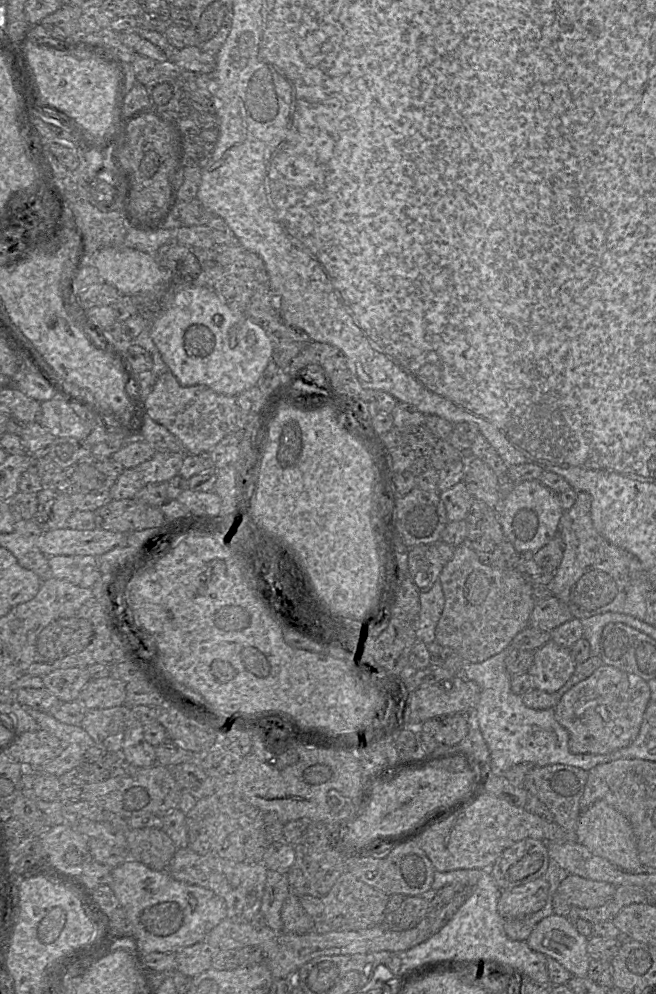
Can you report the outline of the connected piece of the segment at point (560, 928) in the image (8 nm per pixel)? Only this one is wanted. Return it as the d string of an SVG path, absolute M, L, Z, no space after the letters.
M552 914L543 918L534 926L526 942L532 950L559 962L572 976L587 977L588 937L574 928L567 916Z

